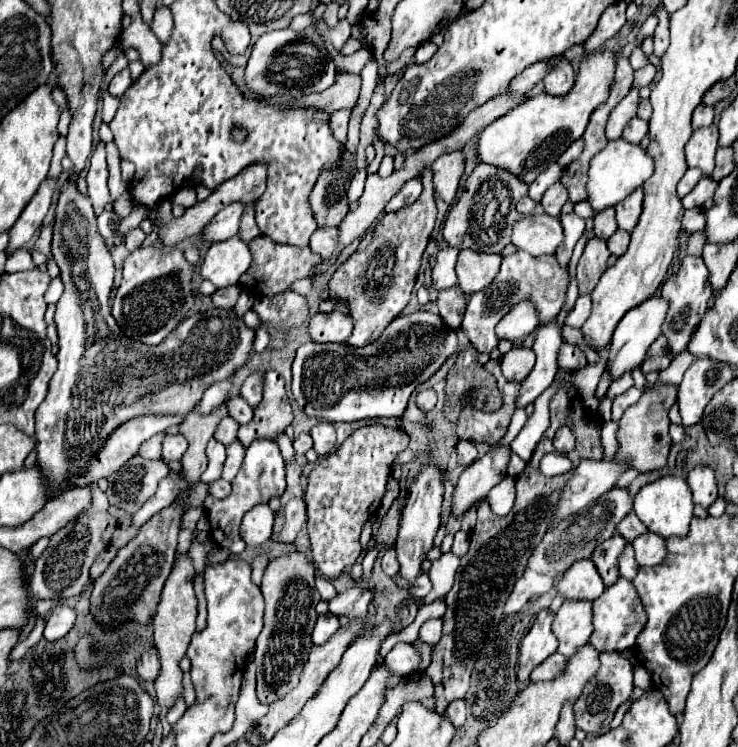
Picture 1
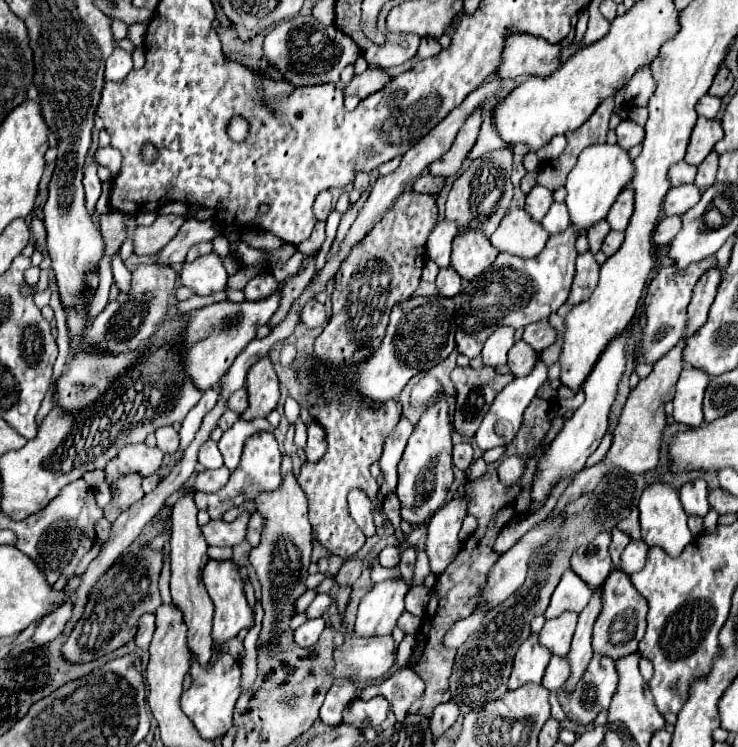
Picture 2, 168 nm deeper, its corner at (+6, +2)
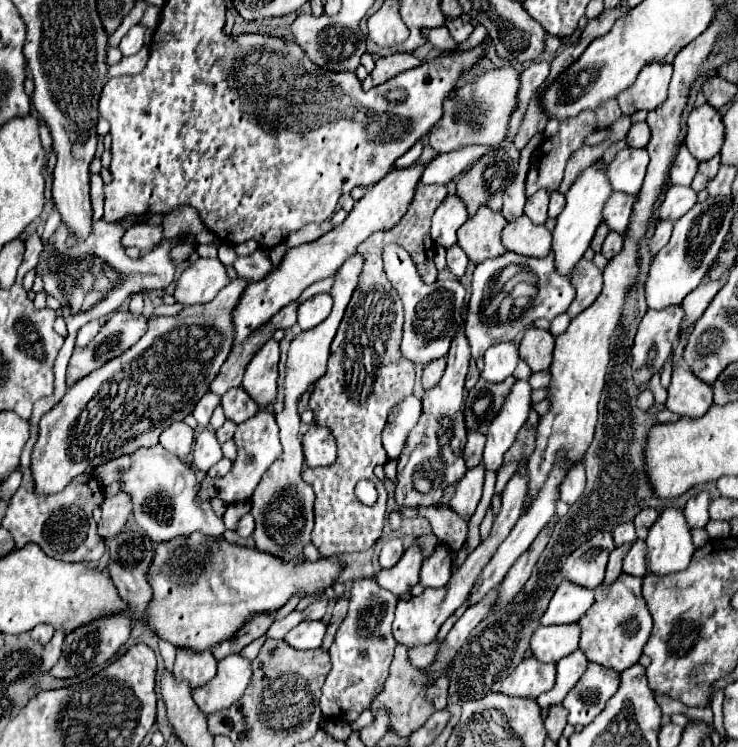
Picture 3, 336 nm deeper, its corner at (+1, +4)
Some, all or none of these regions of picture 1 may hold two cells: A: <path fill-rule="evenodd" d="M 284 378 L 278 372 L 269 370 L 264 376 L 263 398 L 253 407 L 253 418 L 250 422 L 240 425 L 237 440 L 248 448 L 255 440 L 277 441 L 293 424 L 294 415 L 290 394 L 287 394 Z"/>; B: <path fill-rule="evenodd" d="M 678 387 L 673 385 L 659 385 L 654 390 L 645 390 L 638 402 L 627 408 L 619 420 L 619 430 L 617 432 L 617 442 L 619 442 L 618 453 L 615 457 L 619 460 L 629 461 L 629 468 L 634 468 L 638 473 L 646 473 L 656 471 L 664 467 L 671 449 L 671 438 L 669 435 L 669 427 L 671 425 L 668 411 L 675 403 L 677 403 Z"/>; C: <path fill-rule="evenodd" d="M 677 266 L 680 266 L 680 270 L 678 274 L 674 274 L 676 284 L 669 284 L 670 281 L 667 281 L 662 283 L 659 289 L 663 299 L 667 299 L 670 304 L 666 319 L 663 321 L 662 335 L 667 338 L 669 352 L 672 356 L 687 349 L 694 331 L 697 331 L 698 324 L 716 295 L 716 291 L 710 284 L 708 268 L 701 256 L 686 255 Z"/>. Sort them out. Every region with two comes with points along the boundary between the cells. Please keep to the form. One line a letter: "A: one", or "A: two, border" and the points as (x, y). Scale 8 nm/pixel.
A: one
B: one
C: one

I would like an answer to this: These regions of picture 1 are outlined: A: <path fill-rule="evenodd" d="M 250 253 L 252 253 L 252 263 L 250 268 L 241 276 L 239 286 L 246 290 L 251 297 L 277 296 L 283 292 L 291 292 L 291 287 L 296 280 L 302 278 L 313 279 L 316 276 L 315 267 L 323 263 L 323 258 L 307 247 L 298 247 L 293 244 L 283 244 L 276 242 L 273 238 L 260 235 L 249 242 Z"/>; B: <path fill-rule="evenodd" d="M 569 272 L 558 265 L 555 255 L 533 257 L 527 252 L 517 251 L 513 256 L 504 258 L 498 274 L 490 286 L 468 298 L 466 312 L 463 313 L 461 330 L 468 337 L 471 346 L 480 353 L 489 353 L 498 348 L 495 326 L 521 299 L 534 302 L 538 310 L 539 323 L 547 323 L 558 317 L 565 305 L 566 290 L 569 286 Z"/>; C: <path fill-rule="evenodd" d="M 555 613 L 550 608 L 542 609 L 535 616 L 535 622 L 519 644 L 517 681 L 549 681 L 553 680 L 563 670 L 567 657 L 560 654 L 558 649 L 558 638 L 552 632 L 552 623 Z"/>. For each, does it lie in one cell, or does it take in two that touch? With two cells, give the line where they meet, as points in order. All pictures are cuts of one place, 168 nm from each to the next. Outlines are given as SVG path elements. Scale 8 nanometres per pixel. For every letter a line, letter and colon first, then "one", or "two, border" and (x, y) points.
A: one
B: one
C: two, border (556, 652), (548, 655), (529, 673), (529, 680)

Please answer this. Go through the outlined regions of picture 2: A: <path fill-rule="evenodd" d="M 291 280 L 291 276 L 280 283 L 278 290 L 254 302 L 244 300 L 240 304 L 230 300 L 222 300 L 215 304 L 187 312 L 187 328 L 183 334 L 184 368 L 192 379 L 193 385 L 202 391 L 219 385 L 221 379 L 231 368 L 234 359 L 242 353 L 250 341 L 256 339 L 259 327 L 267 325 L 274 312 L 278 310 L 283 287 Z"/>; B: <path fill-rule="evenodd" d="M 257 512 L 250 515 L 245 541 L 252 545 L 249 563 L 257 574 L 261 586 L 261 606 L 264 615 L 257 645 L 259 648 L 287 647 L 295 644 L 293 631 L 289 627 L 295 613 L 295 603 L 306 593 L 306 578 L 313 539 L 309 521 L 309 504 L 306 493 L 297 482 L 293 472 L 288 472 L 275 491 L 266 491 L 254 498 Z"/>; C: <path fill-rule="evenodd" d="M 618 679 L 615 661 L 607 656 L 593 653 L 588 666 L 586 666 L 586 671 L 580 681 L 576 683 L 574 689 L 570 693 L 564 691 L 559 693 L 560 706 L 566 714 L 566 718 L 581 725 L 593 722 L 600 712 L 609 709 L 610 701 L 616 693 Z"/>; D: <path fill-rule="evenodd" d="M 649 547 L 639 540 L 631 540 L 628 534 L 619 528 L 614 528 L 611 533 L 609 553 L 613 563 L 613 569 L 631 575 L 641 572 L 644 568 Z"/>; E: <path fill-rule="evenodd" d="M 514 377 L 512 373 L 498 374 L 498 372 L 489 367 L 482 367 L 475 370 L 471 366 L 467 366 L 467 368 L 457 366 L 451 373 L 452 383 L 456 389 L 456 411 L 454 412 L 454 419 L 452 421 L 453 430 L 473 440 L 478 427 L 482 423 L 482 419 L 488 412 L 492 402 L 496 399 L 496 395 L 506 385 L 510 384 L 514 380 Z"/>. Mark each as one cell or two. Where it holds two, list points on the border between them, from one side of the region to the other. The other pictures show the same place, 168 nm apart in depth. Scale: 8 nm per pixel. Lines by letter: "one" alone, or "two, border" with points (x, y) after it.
A: one
B: two, border (257, 511), (263, 523), (259, 541), (252, 547)
C: one
D: two, border (630, 539), (619, 555), (619, 568)
E: one

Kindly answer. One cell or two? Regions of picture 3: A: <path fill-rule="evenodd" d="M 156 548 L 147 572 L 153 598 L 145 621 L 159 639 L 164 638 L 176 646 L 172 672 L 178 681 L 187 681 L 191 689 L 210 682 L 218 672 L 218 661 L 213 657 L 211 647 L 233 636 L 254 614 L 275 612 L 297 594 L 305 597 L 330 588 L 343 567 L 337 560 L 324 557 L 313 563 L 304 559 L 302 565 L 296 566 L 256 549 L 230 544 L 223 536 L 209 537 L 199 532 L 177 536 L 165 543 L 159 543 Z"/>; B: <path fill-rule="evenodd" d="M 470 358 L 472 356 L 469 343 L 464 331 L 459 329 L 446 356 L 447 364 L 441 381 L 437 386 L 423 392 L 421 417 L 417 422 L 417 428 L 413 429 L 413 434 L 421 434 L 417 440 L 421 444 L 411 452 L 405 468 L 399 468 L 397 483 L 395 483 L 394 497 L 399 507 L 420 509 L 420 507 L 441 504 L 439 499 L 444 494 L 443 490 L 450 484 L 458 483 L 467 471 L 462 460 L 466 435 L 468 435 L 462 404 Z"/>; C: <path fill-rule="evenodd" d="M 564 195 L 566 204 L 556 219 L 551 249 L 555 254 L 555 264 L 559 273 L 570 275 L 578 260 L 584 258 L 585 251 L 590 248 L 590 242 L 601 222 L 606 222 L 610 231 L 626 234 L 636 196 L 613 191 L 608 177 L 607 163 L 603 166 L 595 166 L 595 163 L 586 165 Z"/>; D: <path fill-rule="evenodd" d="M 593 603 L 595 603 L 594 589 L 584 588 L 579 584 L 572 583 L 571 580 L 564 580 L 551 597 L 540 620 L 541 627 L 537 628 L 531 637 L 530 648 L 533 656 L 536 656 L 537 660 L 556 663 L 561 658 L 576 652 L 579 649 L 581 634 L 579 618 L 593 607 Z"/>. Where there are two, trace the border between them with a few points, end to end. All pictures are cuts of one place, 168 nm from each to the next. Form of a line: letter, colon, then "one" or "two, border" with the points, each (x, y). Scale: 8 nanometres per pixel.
A: two, border (176, 647), (189, 647), (196, 651), (209, 649)
B: one
C: two, border (614, 191), (608, 197), (607, 203), (603, 208), (602, 219), (604, 221)
D: two, border (577, 622), (559, 624), (541, 625)

